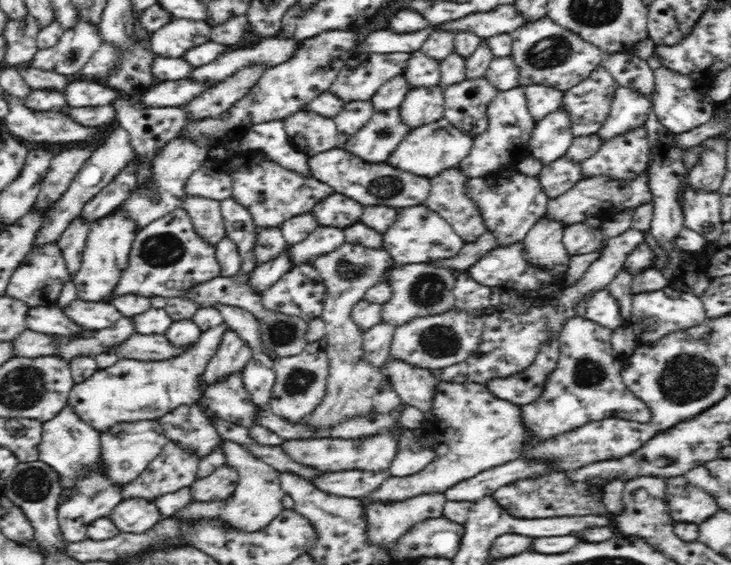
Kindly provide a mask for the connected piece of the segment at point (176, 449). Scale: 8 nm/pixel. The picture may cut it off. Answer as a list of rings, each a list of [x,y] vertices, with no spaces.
[[[168,441],[148,468],[121,490],[123,500],[145,498],[153,501],[190,486],[197,479],[199,460],[197,454]]]

